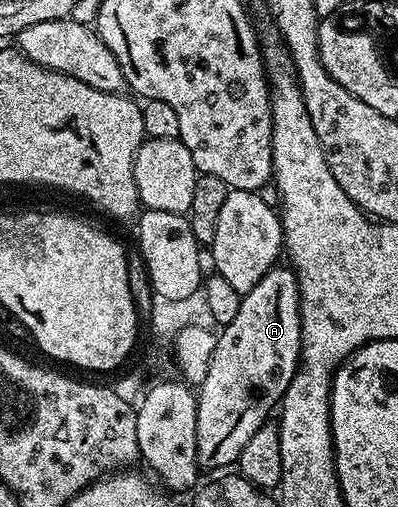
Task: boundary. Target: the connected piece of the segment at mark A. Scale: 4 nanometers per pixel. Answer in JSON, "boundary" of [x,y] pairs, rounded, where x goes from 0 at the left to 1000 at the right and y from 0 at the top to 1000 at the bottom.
{"boundary":[[[686,527],[668,542],[658,542],[658,550],[648,550],[648,558],[638,558],[638,566],[623,578],[606,584],[598,621],[588,621],[588,629],[578,629],[578,637],[550,651],[535,704],[528,708],[525,730],[518,734],[518,748],[497,761],[497,773],[492,775],[492,801],[497,803],[492,913],[505,927],[563,925],[570,917],[590,919],[601,911],[608,882],[618,882],[618,874],[636,862],[638,850],[648,850],[648,842],[658,842],[681,824],[673,821],[681,819],[683,805],[688,815],[688,809],[701,801],[704,789],[714,783],[719,763],[729,763],[729,755],[754,724],[754,671],[759,669],[759,653],[754,651],[754,568],[744,556],[744,542],[731,529],[704,529]]]}

